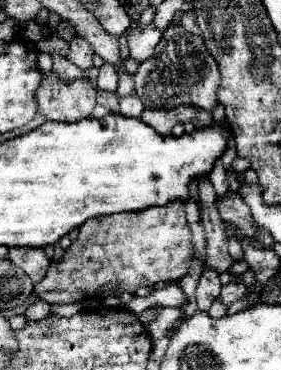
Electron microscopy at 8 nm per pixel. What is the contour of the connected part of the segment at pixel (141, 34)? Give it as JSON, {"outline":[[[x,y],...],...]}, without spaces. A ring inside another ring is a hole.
{"outline":[[[132,24],[130,28],[134,30],[134,34],[128,40],[130,42],[130,56],[138,62],[144,62],[152,56],[162,34],[156,32],[156,28],[152,28],[152,26],[146,26],[144,30],[140,30],[138,24]]]}

